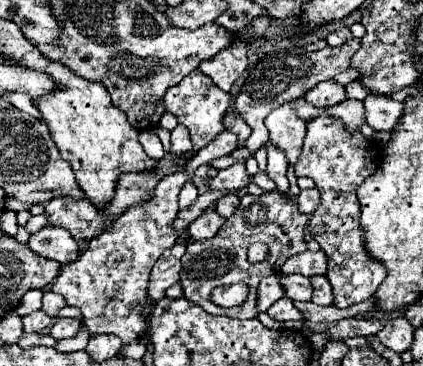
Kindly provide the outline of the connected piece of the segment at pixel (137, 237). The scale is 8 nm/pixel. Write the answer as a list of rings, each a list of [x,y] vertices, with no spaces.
[[[189,160],[183,170],[161,178],[151,202],[129,208],[115,220],[111,230],[105,230],[101,236],[93,238],[89,248],[75,262],[61,266],[51,290],[59,292],[69,306],[81,310],[81,324],[87,328],[89,336],[117,334],[121,344],[127,346],[145,334],[149,322],[139,308],[129,310],[129,304],[141,302],[143,308],[151,308],[151,300],[147,298],[149,274],[157,258],[177,242],[177,230],[173,228],[179,214],[177,196],[183,184],[193,178],[193,172],[195,166]]]

